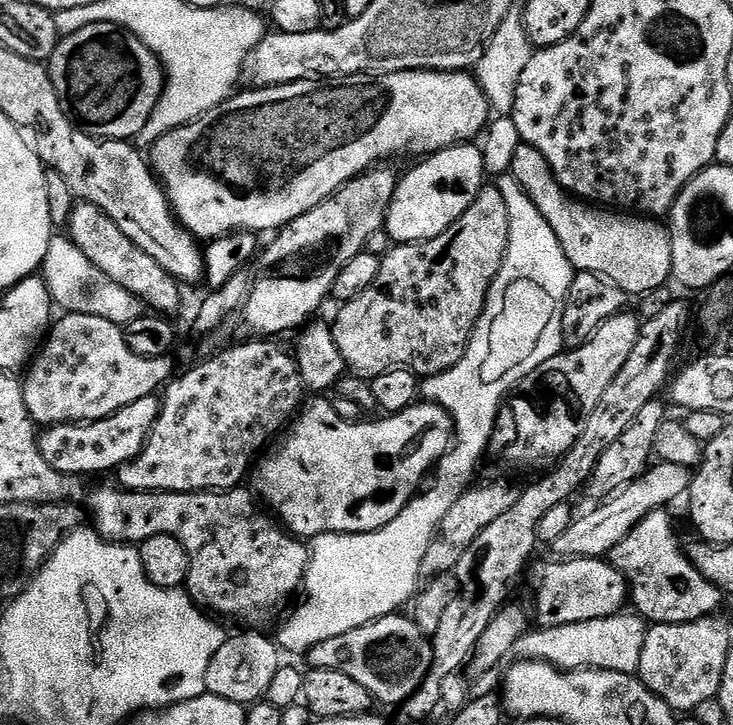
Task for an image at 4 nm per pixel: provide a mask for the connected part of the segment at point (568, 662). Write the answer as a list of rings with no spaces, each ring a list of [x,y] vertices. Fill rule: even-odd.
[[[621,614],[590,622],[574,622],[566,626],[529,630],[518,642],[514,642],[511,659],[516,662],[542,660],[545,664],[553,664],[565,672],[572,672],[576,668],[597,668],[611,672],[639,673],[648,628],[639,615],[628,615]]]

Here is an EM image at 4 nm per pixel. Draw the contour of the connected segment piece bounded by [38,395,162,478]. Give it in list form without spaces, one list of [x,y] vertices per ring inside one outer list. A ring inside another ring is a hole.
[[[155,395],[138,398],[130,406],[122,406],[112,416],[90,420],[87,424],[53,424],[39,433],[42,458],[67,476],[89,478],[99,472],[115,473],[123,464],[128,464],[144,449],[144,442],[152,432],[162,404]]]

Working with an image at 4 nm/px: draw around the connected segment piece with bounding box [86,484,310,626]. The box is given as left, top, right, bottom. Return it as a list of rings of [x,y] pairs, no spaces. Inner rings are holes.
[[[104,484],[101,488],[96,488],[89,494],[88,504],[86,503],[86,512],[90,520],[93,520],[91,523],[94,525],[95,531],[99,532],[104,539],[110,540],[114,544],[138,546],[146,538],[154,538],[154,534],[170,534],[174,538],[178,538],[178,542],[182,542],[182,546],[186,546],[186,554],[190,554],[190,574],[188,575],[186,591],[201,608],[212,614],[221,612],[222,615],[229,616],[232,620],[241,620],[242,623],[246,624],[244,626],[260,626],[256,624],[272,623],[275,625],[277,621],[281,619],[280,611],[287,606],[288,599],[290,599],[295,592],[297,595],[297,593],[301,591],[304,583],[304,575],[308,573],[310,548],[303,539],[293,536],[291,532],[281,527],[271,515],[268,515],[269,517],[263,516],[263,514],[260,513],[261,505],[258,503],[257,497],[253,495],[247,487],[245,488],[246,489],[244,489],[244,486],[237,486],[227,490],[217,490],[215,492],[131,492],[128,488],[121,488],[119,486],[113,486],[113,488],[111,488],[110,485]]]

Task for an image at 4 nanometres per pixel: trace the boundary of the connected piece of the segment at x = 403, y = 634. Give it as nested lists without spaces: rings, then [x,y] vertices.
[[[393,614],[383,616],[377,620],[366,622],[366,626],[358,626],[358,630],[346,630],[346,634],[337,634],[334,638],[326,638],[326,642],[318,642],[307,652],[306,660],[312,668],[321,668],[322,670],[338,670],[338,674],[346,674],[349,678],[354,678],[369,692],[373,701],[384,704],[393,704],[399,706],[412,697],[426,682],[430,674],[432,665],[432,641],[416,625],[415,619],[411,615]]]

